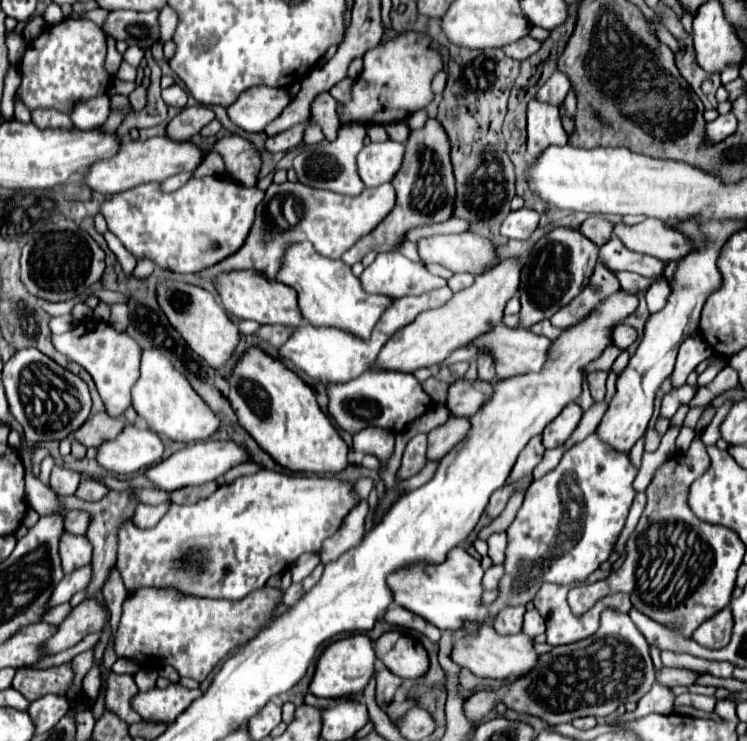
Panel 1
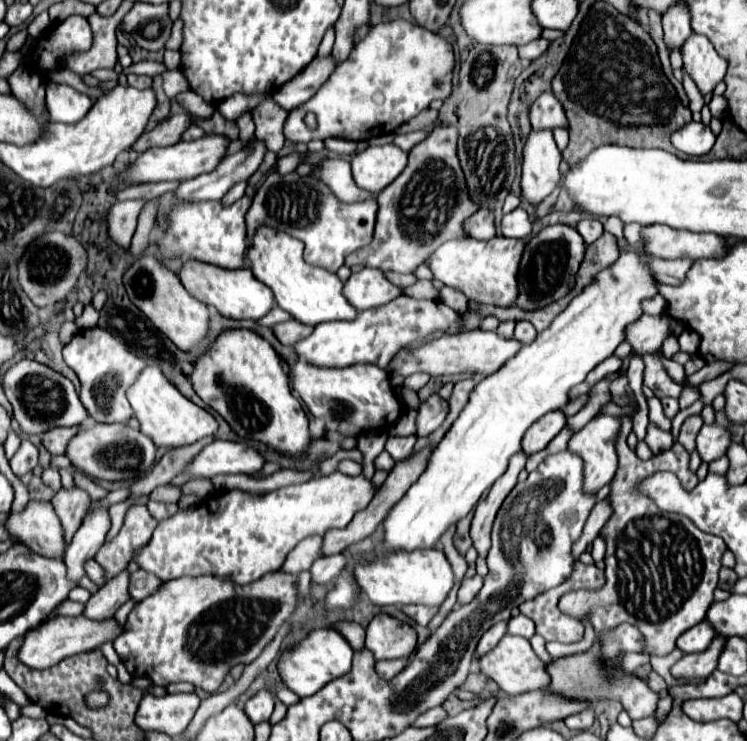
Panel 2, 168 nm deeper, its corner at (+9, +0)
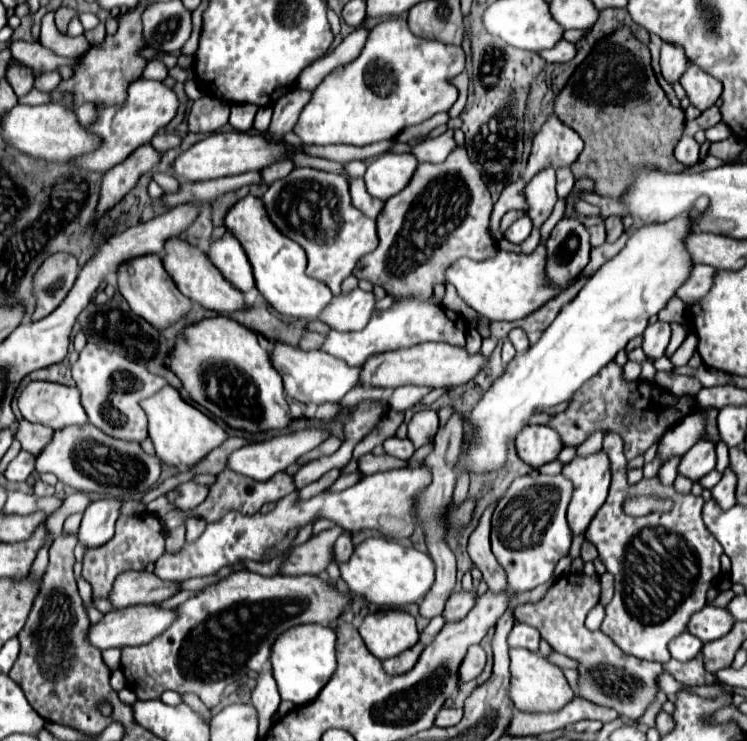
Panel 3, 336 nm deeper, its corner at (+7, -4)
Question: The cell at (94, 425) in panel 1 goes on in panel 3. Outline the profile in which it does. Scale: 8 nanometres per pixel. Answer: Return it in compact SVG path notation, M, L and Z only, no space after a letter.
M21 420L13 438L21 442L21 448L27 450L29 454L37 456L45 446L47 442L51 440L51 434L53 430L47 428L47 426L41 426L41 424L31 424L27 420Z

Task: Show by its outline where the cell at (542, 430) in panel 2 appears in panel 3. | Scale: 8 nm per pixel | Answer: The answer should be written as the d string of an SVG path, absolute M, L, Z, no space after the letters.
M527 426L519 436L515 436L515 448L519 458L531 468L541 468L543 464L557 458L561 452L559 434L549 426Z

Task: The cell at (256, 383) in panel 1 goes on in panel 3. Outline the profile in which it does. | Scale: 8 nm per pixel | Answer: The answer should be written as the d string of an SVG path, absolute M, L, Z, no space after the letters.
M227 316L203 318L185 326L171 350L167 366L199 406L231 428L257 434L271 428L279 430L291 420L287 416L289 406L285 402L281 376L271 366L269 352L259 346L255 332Z

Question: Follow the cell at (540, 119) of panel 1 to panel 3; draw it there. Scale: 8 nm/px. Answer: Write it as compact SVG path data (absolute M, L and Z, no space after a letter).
M545 168L541 170L525 188L525 198L529 202L529 216L533 220L533 226L539 228L553 212L553 206L557 202L555 192L555 170Z

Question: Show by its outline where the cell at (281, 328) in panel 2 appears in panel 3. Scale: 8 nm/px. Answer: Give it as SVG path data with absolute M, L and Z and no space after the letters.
M307 332L307 334L303 336L299 348L301 348L301 350L319 350L321 344L323 344L323 340L325 340L323 334L319 334L319 332Z

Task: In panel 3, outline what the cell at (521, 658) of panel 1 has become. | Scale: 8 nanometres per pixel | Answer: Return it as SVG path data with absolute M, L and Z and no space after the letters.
M511 648L511 698L519 712L557 712L575 698L563 670L545 660L537 652L527 652L523 648Z

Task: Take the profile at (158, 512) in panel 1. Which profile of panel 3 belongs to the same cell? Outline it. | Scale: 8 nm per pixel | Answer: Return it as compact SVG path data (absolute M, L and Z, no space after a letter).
M155 514L121 516L117 520L115 536L103 544L103 548L89 548L83 558L83 578L93 586L95 598L109 598L115 578L127 570L145 570L147 564L155 562L165 552L165 528Z

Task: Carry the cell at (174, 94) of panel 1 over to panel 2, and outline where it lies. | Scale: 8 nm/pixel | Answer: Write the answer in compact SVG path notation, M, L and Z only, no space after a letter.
M191 90L177 94L177 98L175 98L175 100L177 100L177 104L179 104L181 108L185 108L187 112L191 112L191 114L195 114L195 116L201 116L201 118L211 116L211 114L213 114L213 110L215 110L215 106L213 106L213 104L205 102L201 96L197 96L197 94L195 94L195 92L191 92Z

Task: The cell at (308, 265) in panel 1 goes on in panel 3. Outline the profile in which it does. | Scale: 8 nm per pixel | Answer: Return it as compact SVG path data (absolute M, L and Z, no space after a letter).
M249 194L241 198L239 202L235 202L225 216L225 228L231 230L231 234L243 246L253 266L257 290L279 314L293 316L293 318L317 318L321 314L321 310L333 298L331 290L319 280L313 280L305 274L307 258L305 258L303 248L299 248L299 244L283 236L275 228L275 224L271 224L261 198Z

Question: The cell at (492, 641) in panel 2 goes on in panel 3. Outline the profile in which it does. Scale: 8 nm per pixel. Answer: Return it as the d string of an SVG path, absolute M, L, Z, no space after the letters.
M475 644L473 648L467 650L467 656L463 658L463 664L459 666L459 684L465 684L473 680L475 676L479 676L483 666L485 666L485 652L479 644Z

